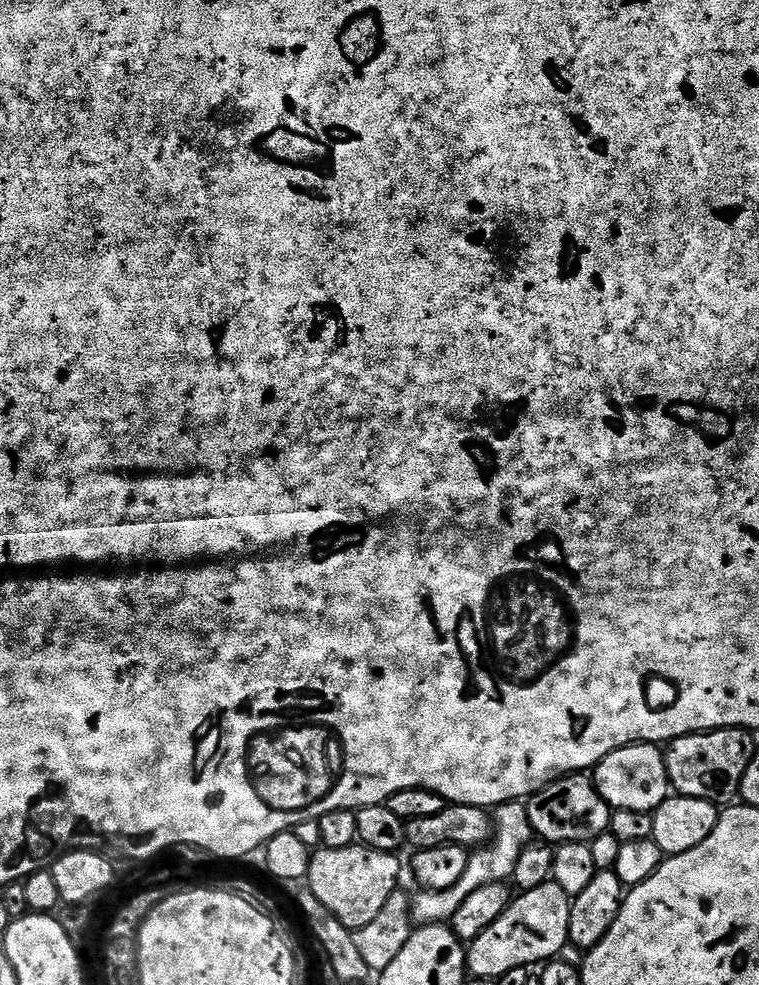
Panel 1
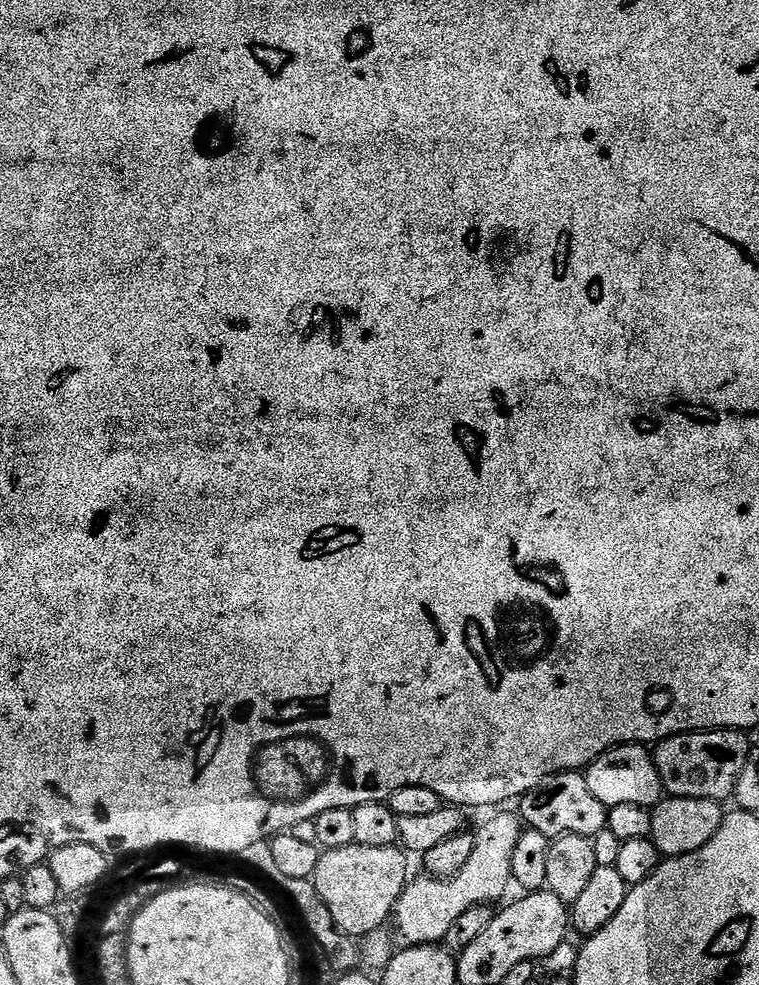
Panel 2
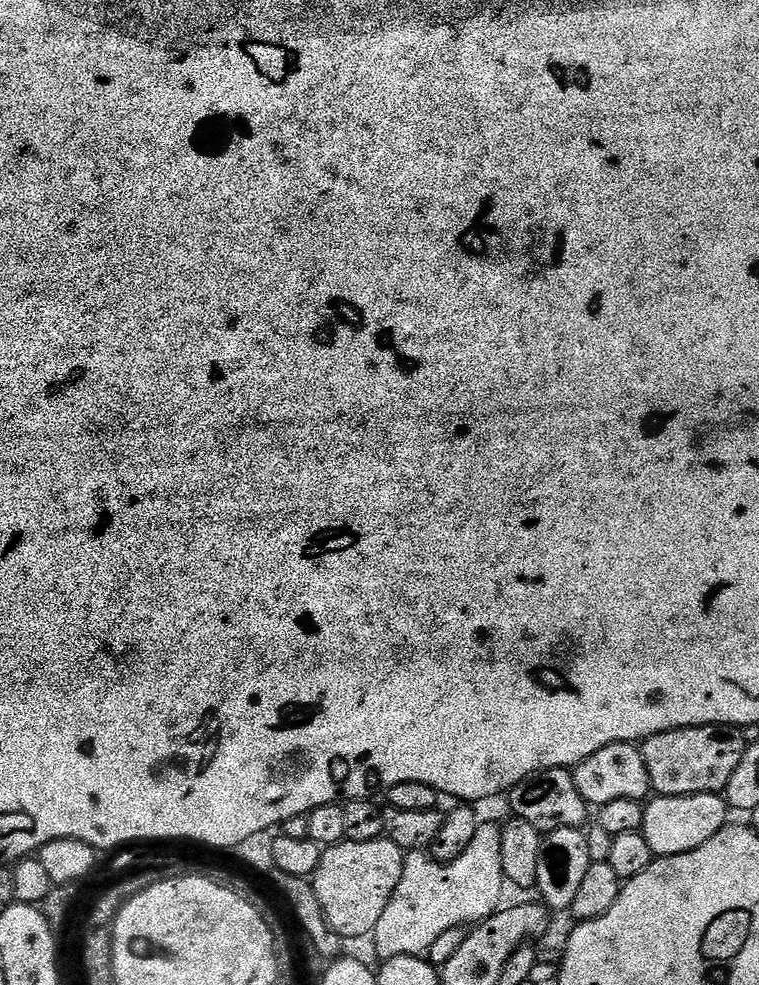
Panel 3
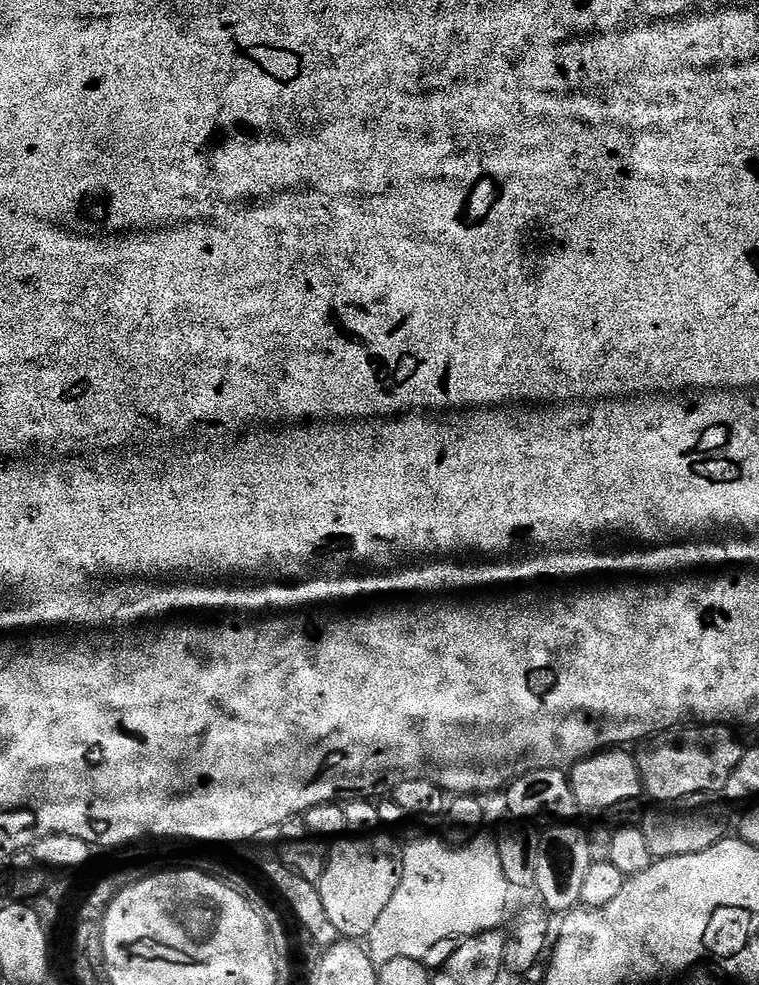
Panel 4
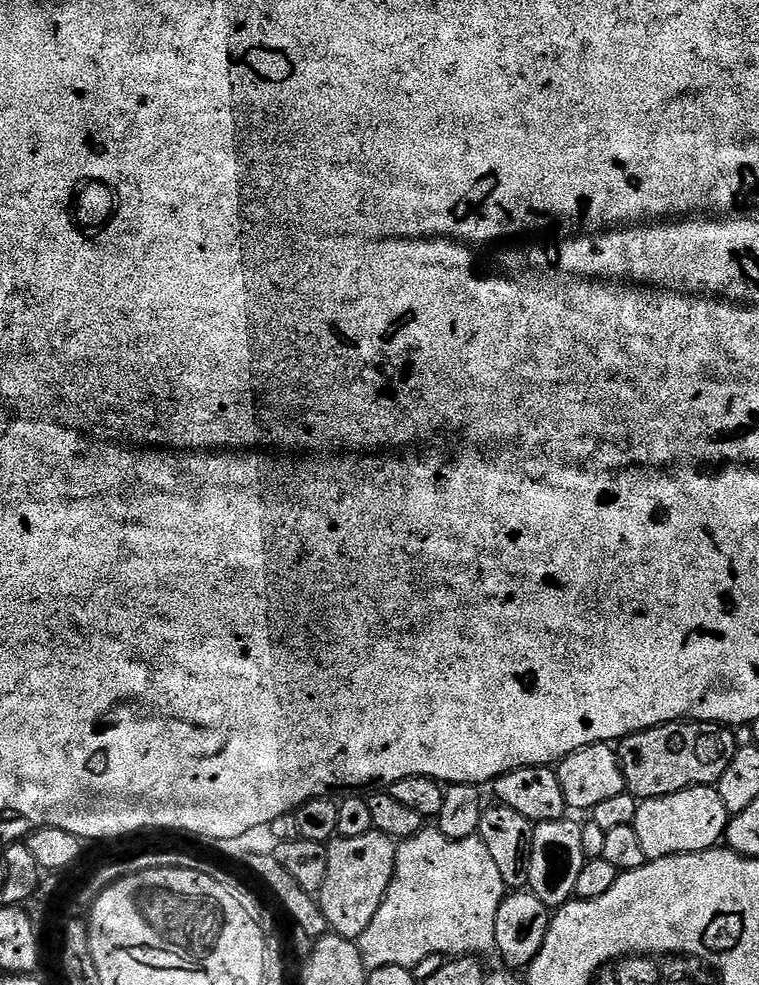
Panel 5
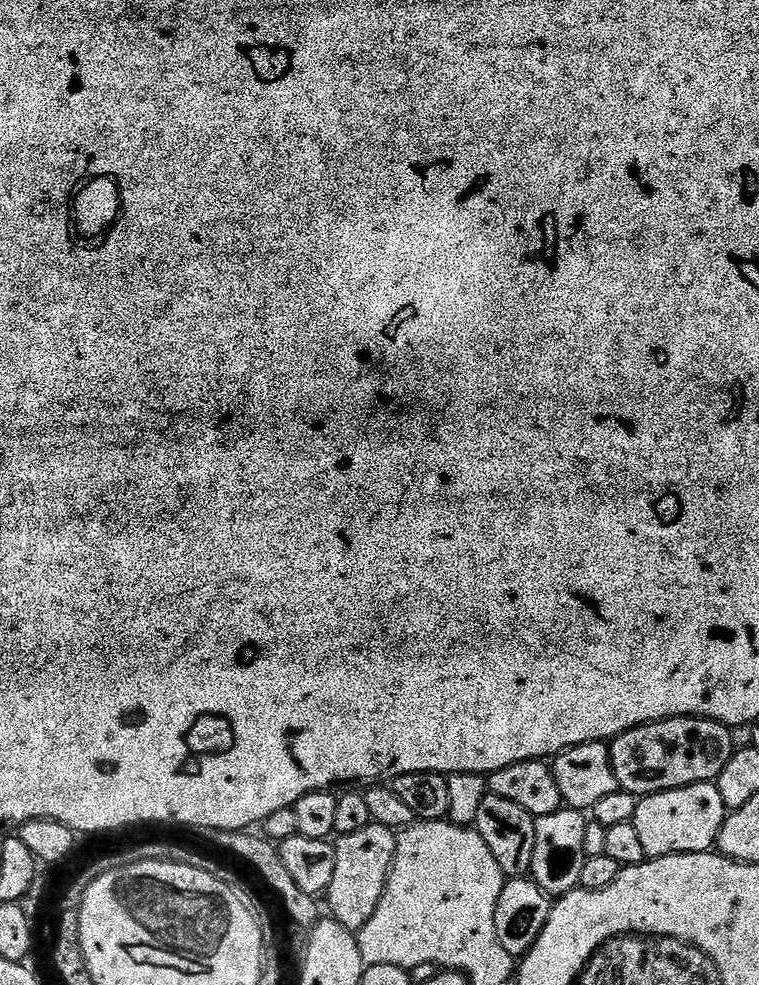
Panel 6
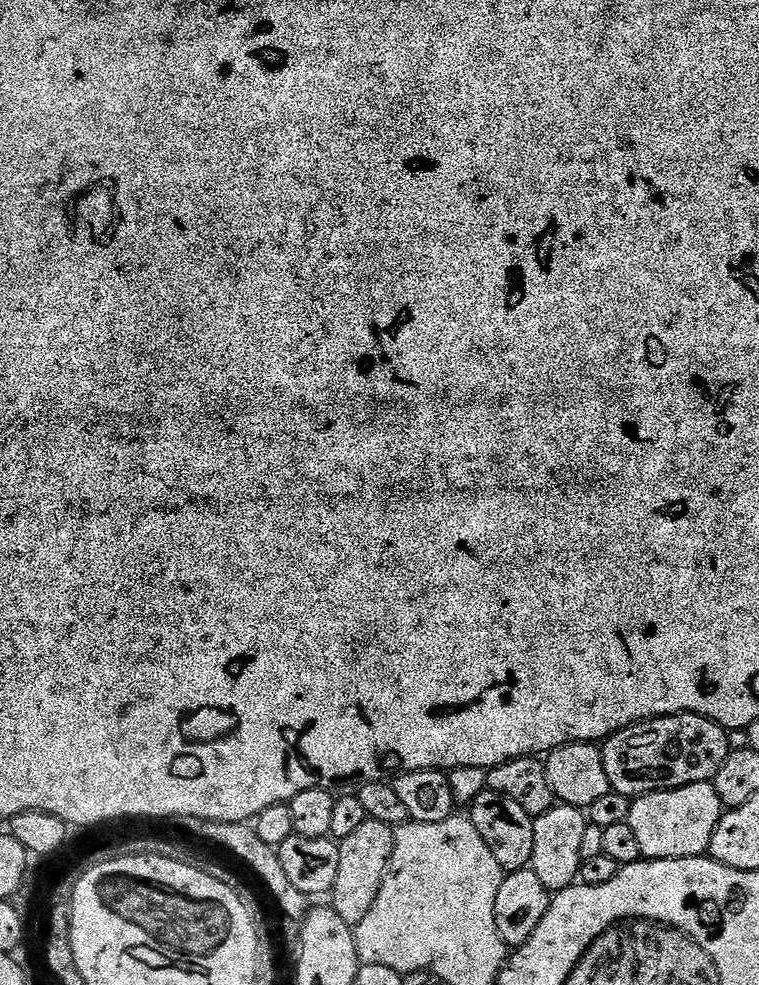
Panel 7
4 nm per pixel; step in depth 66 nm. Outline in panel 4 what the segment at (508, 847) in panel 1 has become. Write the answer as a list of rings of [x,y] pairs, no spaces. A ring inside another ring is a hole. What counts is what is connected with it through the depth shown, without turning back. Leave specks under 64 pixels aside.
[[[480,835],[459,846],[449,846],[440,838],[403,845],[398,890],[366,938],[366,951],[373,964],[394,962],[394,958],[423,961],[426,950],[438,942],[459,942],[501,927],[504,895],[510,892],[510,885],[502,874],[495,839]]]

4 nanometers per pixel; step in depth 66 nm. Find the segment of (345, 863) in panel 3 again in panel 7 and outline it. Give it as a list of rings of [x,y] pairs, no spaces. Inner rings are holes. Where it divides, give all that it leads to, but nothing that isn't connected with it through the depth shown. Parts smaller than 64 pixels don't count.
[[[369,819],[362,822],[361,828],[350,834],[350,838],[339,841],[338,878],[334,878],[330,906],[338,918],[342,918],[342,922],[355,926],[362,922],[362,918],[366,918],[366,914],[370,914],[374,898],[378,898],[378,890],[382,890],[395,837],[393,825]]]

